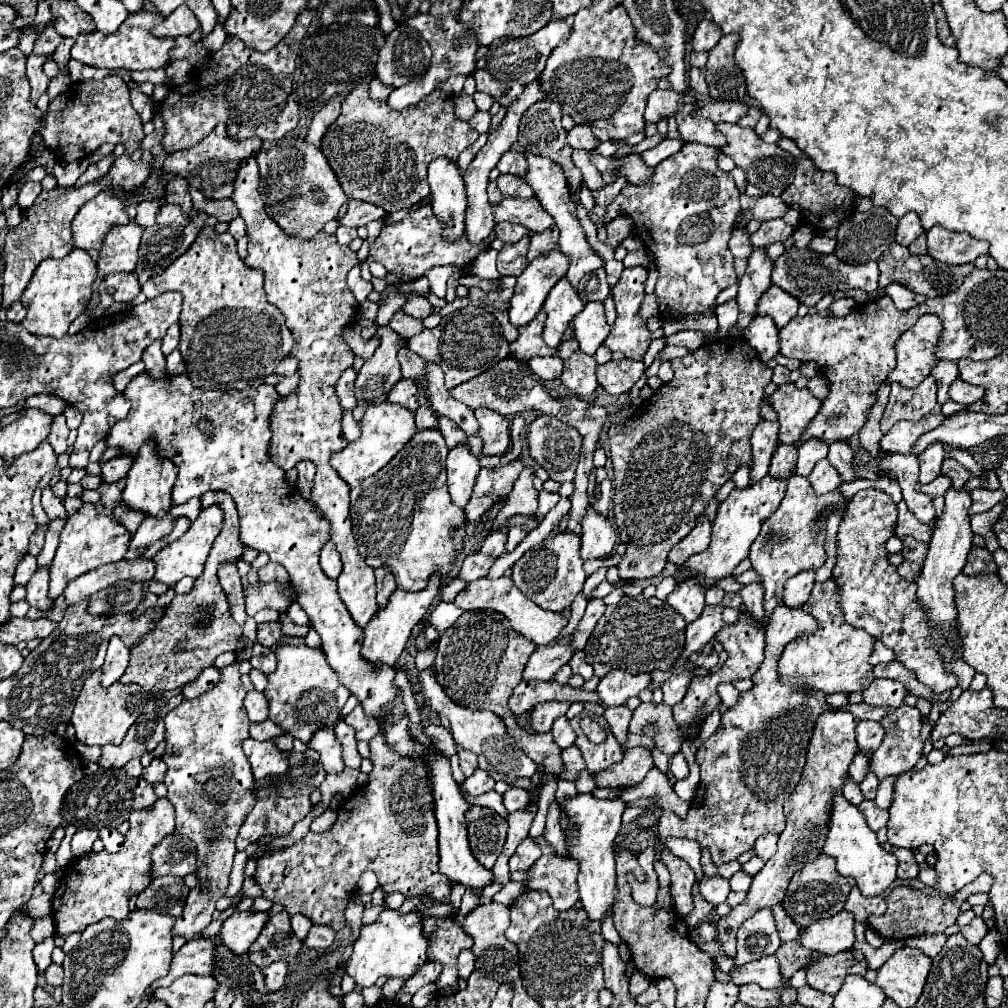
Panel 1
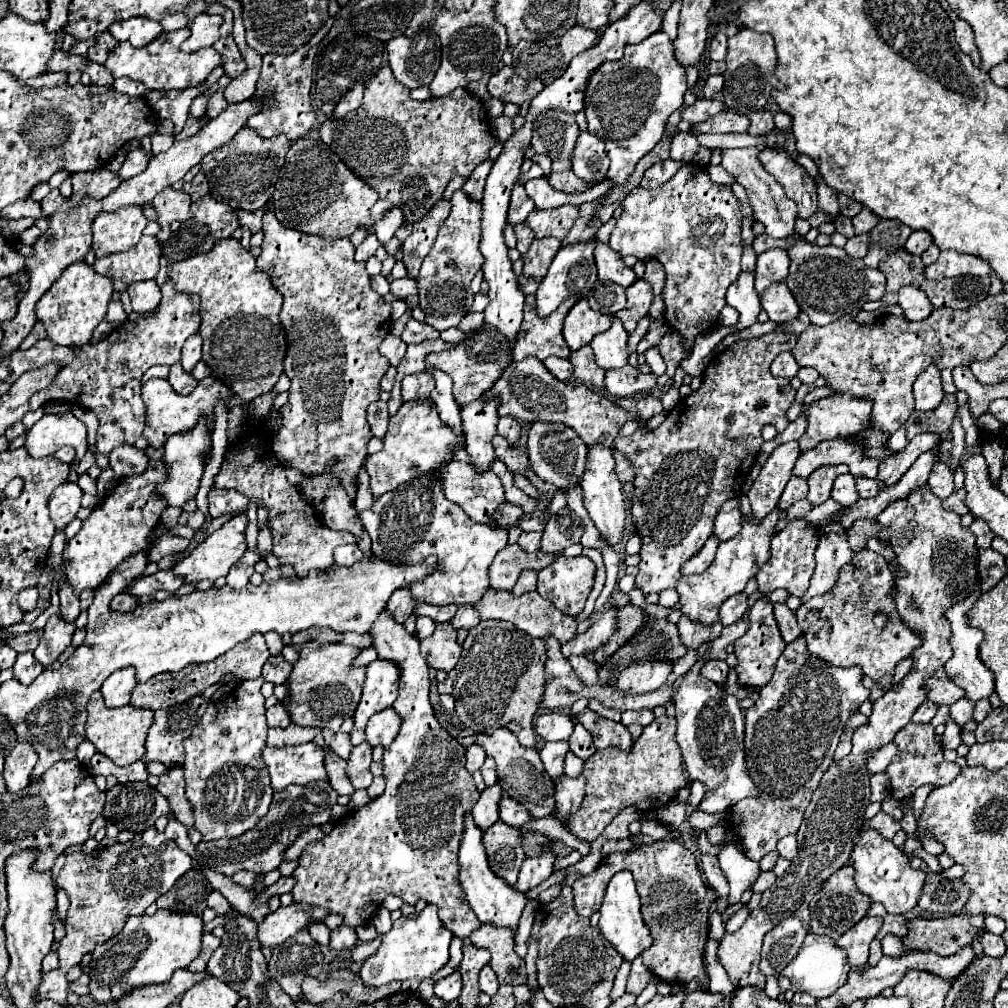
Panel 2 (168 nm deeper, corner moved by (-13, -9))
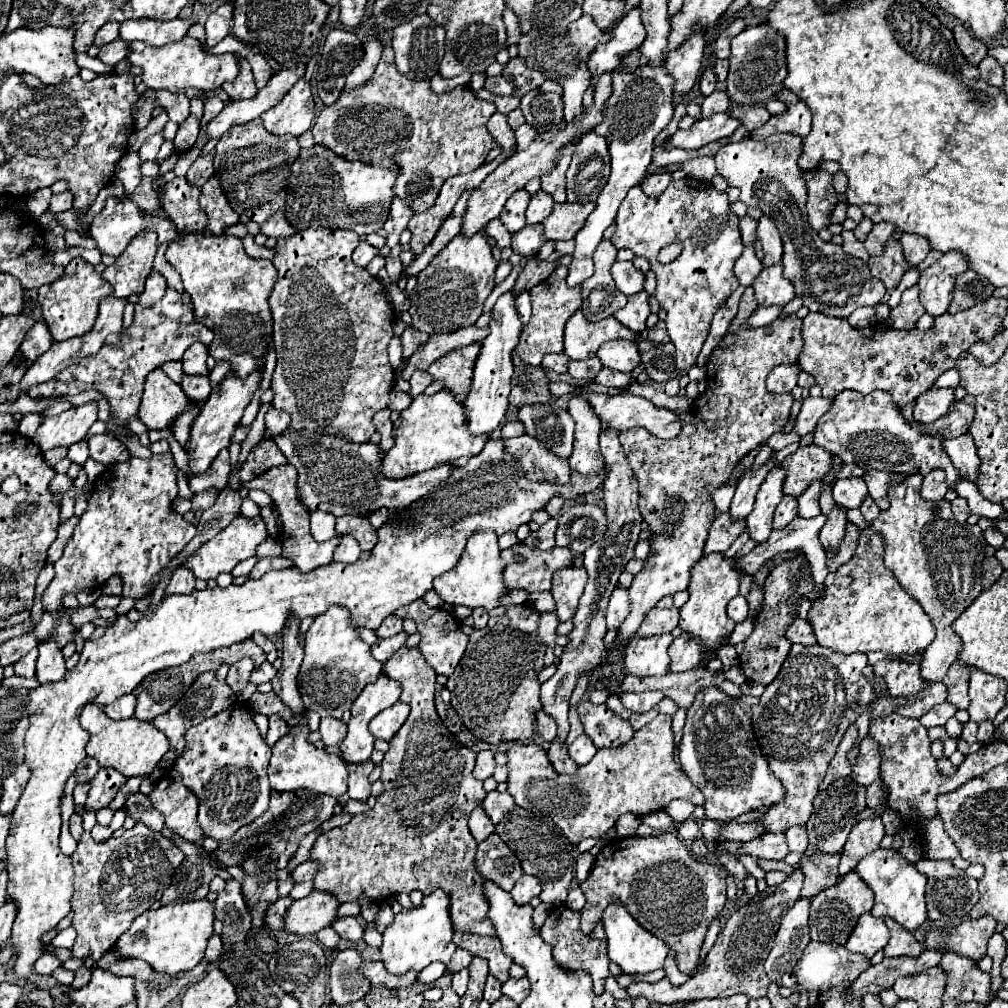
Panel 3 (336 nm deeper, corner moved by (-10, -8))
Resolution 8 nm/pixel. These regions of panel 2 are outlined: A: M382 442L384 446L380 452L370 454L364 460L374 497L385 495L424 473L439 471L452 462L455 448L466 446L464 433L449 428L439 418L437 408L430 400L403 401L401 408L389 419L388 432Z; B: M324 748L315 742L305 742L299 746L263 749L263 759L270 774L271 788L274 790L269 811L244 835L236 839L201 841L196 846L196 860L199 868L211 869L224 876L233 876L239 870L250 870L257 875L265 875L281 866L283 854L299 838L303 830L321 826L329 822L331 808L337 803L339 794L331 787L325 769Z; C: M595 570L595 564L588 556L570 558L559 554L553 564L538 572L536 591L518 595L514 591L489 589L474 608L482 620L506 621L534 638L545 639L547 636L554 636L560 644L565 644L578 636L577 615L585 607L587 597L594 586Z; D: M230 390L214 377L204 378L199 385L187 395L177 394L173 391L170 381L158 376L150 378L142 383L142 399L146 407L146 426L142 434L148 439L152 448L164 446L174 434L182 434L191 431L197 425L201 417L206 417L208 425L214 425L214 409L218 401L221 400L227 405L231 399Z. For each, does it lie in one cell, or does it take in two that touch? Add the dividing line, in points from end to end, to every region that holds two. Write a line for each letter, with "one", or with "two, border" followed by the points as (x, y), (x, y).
A: one
B: two, border (329, 783), (318, 780), (303, 786), (301, 784), (290, 784), (274, 792)
C: two, border (536, 590), (561, 611), (576, 617)
D: one

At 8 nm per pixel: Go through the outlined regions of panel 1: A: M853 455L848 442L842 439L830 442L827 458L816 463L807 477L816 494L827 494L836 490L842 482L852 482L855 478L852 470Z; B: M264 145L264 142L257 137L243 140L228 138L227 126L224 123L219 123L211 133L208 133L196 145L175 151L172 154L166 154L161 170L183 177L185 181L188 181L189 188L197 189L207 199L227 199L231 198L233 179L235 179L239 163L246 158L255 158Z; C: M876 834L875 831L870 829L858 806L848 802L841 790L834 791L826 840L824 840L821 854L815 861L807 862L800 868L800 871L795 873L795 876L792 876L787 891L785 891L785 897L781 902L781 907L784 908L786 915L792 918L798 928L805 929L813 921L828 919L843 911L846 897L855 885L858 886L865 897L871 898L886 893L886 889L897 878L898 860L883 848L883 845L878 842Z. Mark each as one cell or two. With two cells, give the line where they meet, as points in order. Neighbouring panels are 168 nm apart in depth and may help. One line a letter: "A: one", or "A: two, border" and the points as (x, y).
A: two, border (827, 458), (836, 470), (842, 481)
B: one
C: two, border (821, 854), (830, 855), (834, 859), (835, 868), (844, 876), (851, 876), (857, 884)

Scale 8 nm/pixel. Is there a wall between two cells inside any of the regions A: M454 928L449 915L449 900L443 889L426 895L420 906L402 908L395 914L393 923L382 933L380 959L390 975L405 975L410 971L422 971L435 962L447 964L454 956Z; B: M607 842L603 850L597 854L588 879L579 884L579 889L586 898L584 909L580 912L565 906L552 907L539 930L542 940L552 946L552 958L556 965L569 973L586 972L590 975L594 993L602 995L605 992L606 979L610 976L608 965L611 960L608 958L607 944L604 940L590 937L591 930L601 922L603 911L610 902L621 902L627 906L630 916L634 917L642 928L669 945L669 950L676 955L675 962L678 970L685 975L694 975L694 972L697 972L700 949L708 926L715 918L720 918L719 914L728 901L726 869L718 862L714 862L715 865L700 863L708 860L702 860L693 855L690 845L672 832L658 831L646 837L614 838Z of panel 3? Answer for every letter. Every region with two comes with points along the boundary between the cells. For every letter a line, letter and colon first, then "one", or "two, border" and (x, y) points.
A: one
B: two, border (581, 912), (579, 926), (589, 936)

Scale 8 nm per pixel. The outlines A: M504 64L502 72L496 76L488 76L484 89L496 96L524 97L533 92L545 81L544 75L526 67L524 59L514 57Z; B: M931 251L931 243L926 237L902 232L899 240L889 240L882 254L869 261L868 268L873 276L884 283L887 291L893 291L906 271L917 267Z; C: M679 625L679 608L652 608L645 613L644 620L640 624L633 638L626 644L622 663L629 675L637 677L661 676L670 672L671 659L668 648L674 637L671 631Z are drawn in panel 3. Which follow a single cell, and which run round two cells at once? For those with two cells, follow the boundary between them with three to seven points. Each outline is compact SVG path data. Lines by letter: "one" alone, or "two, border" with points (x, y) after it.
A: one
B: two, border (899, 239), (903, 256), (913, 266)
C: two, border (669, 633), (651, 636), (633, 637)

